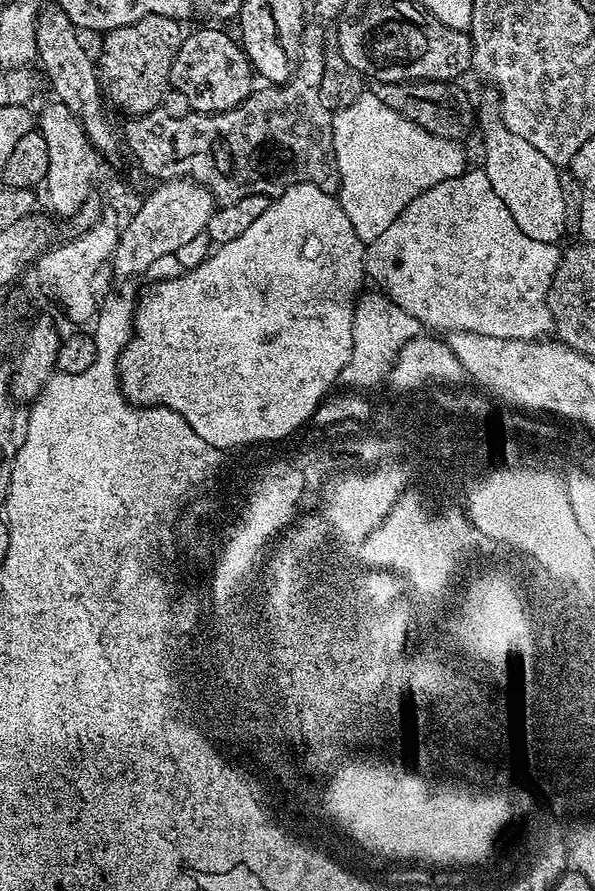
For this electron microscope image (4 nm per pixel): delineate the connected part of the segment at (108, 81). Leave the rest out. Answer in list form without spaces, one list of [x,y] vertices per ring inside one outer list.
[[[165,16],[138,18],[126,26],[103,33],[104,45],[98,52],[98,71],[106,96],[133,117],[157,111],[164,103],[164,93],[170,88],[170,70],[182,46],[186,32],[181,21]]]

